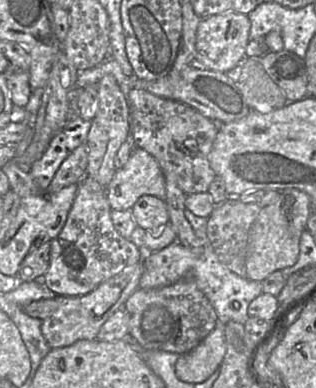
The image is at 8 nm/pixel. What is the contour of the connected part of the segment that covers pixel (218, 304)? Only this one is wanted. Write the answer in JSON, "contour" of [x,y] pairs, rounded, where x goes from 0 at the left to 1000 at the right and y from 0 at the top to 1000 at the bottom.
{"contour":[[[589,534],[585,559],[633,619],[633,634],[592,639],[554,621],[509,644],[462,652],[449,668],[456,701],[443,722],[443,740],[484,745],[547,732],[579,716],[611,719],[674,789],[693,838],[709,838],[725,827],[775,835],[788,820],[791,778],[829,755],[829,727],[769,716],[693,673],[655,606],[658,559],[623,557]]]}

